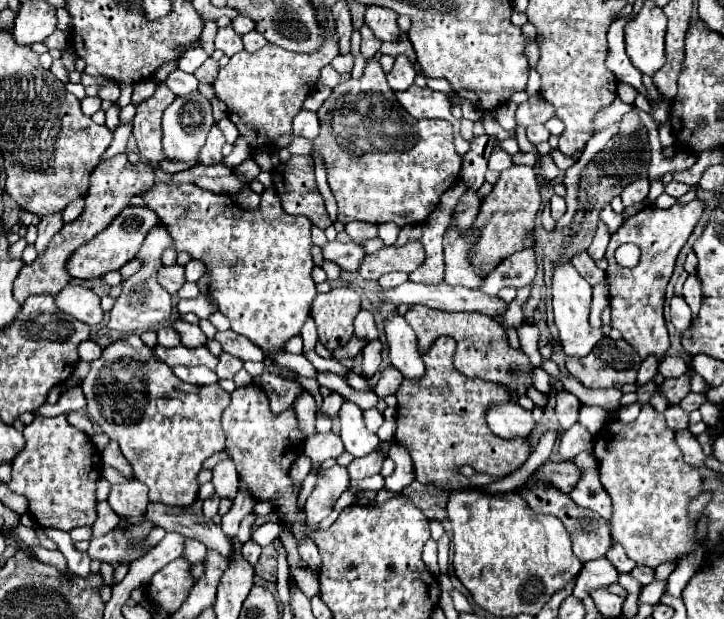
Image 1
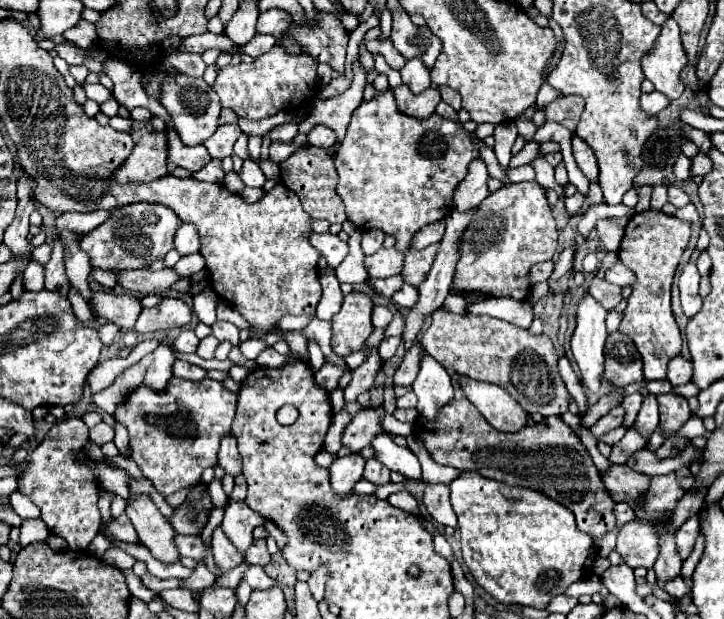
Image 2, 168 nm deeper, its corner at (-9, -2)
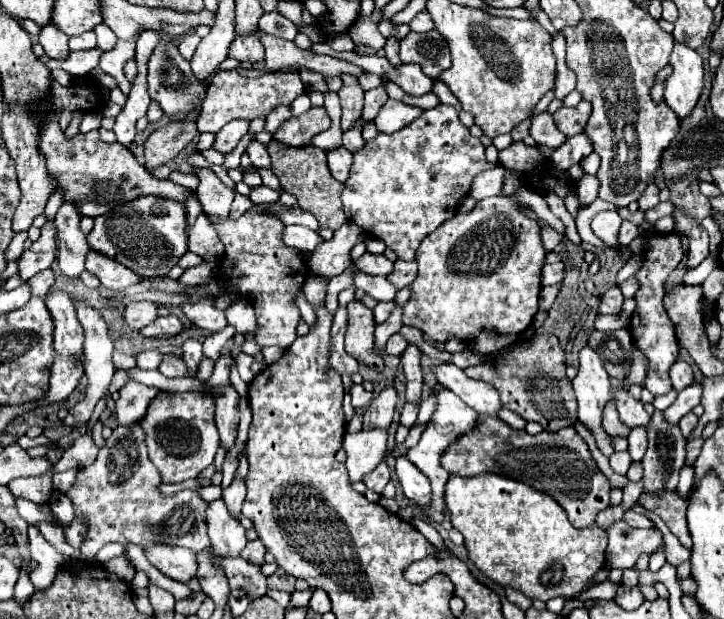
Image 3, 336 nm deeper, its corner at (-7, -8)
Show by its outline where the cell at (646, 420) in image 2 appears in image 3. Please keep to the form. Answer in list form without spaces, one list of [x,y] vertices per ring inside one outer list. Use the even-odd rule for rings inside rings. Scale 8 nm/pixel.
[[[642,426],[632,428],[632,432],[628,436],[628,442],[630,442],[628,452],[630,452],[632,462],[640,462],[642,456],[644,456],[644,452],[646,452],[646,430]]]

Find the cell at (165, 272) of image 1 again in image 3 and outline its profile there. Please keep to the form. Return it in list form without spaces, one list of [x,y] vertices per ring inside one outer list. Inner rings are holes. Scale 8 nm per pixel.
[[[90,250],[86,254],[86,270],[96,274],[98,280],[102,282],[102,286],[110,288],[110,290],[124,290],[132,284],[138,284],[138,274],[134,274],[130,268],[118,264],[116,260],[110,260],[108,256],[102,256],[100,252]]]

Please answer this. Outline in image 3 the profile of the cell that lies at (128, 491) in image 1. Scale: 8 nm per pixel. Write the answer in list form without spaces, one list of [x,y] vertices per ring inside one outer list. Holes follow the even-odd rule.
[[[150,546],[146,552],[148,560],[166,576],[178,582],[188,582],[196,576],[198,570],[198,560],[196,554],[188,548],[178,548],[178,546]]]

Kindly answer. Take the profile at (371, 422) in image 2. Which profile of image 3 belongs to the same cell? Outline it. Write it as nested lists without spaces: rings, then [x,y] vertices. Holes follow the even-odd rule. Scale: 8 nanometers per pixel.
[[[388,386],[372,402],[364,412],[364,430],[370,428],[388,428],[396,408],[396,388]]]

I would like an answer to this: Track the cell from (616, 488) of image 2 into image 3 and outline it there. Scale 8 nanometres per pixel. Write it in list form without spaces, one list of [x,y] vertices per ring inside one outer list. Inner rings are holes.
[[[662,492],[660,496],[640,496],[638,500],[646,510],[656,512],[682,546],[690,550],[690,532],[686,528],[686,500],[676,492]]]

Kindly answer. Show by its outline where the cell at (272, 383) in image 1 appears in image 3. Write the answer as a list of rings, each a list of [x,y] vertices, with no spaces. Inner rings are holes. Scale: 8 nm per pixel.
[[[340,306],[336,310],[336,314],[334,314],[334,324],[332,324],[332,354],[330,354],[330,364],[340,374],[344,374],[344,372],[354,374],[354,372],[358,372],[358,360],[352,358],[350,354],[346,354],[346,350],[344,350],[346,324],[348,324],[346,306]]]

